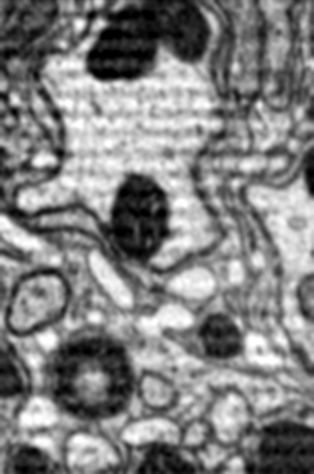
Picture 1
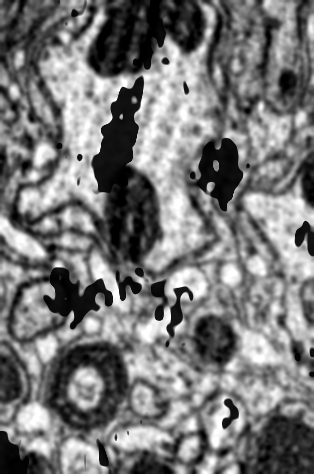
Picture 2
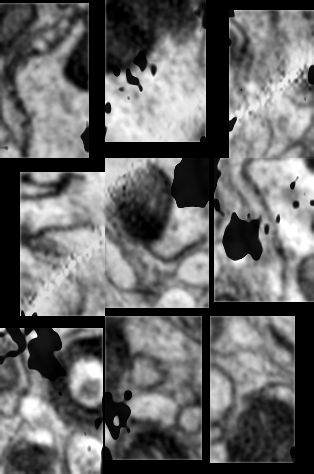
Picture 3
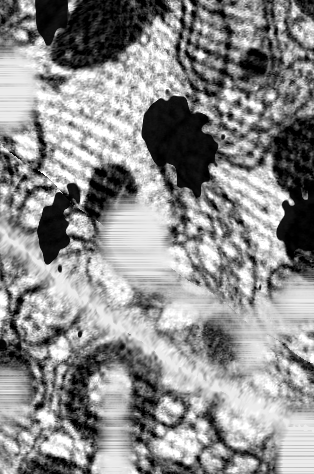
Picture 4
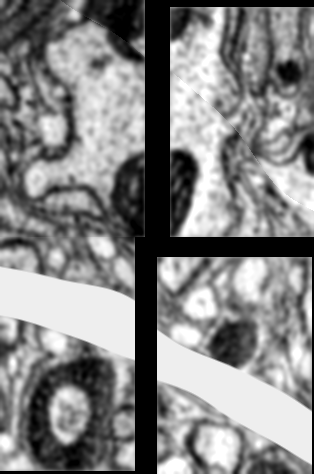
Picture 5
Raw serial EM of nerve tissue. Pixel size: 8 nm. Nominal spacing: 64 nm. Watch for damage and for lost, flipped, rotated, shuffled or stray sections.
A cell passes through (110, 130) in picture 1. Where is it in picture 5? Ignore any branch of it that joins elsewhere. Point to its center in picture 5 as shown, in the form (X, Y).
(174, 83)

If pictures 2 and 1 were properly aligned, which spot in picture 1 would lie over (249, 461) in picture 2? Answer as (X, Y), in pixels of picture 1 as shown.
(251, 457)

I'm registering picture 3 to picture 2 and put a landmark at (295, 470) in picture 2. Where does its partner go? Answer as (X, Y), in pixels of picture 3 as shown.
(280, 454)

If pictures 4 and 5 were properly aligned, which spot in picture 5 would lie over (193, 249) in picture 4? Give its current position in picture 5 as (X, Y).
(228, 279)

